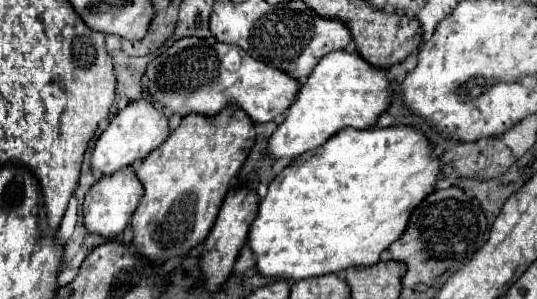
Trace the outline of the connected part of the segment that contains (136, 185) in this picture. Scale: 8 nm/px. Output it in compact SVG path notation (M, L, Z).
M133 168L117 170L117 174L103 176L85 196L85 202L83 202L85 228L91 234L101 234L105 238L119 236L127 228L127 224L129 224L141 196L143 196L143 184L137 180Z

